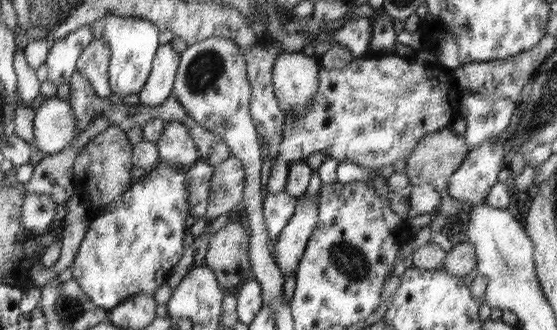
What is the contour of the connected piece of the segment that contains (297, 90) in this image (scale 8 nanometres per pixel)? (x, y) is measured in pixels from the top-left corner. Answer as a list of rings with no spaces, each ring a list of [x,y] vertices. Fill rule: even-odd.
[[[283,51],[273,67],[273,90],[285,113],[303,113],[319,91],[319,56]]]

